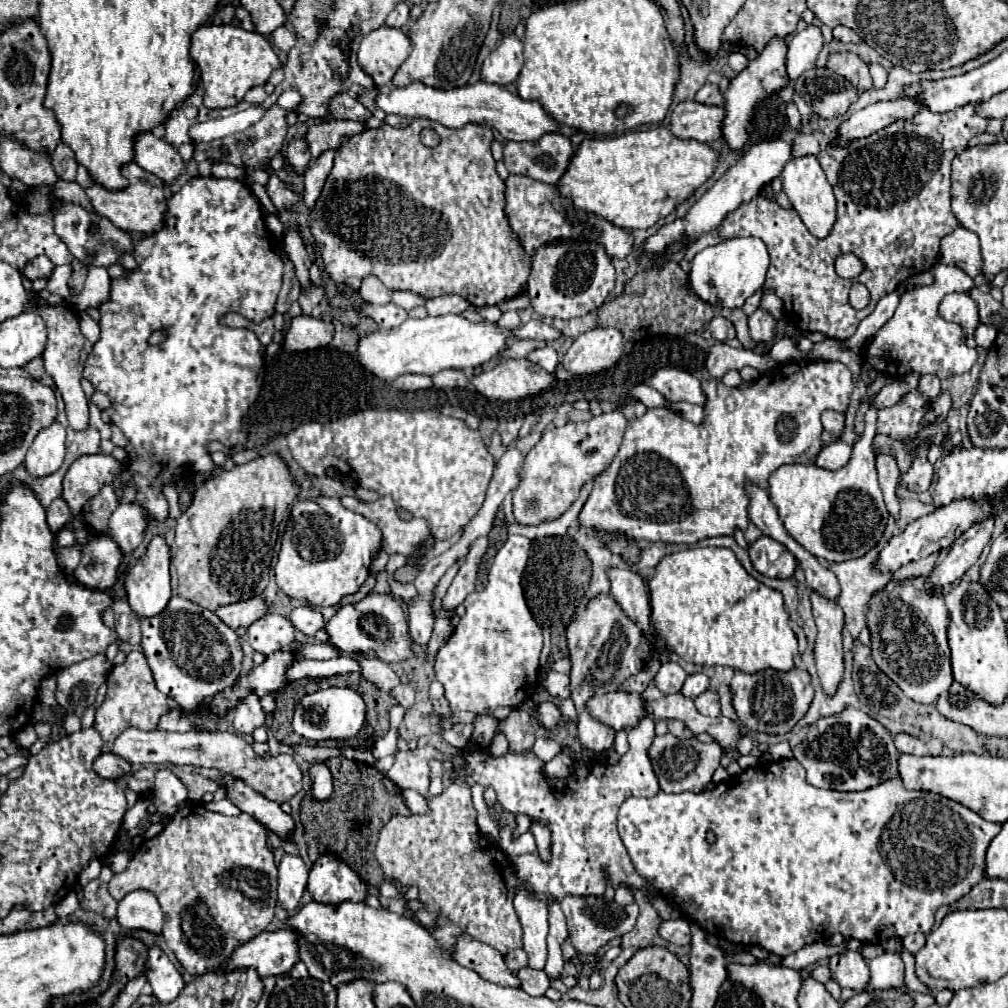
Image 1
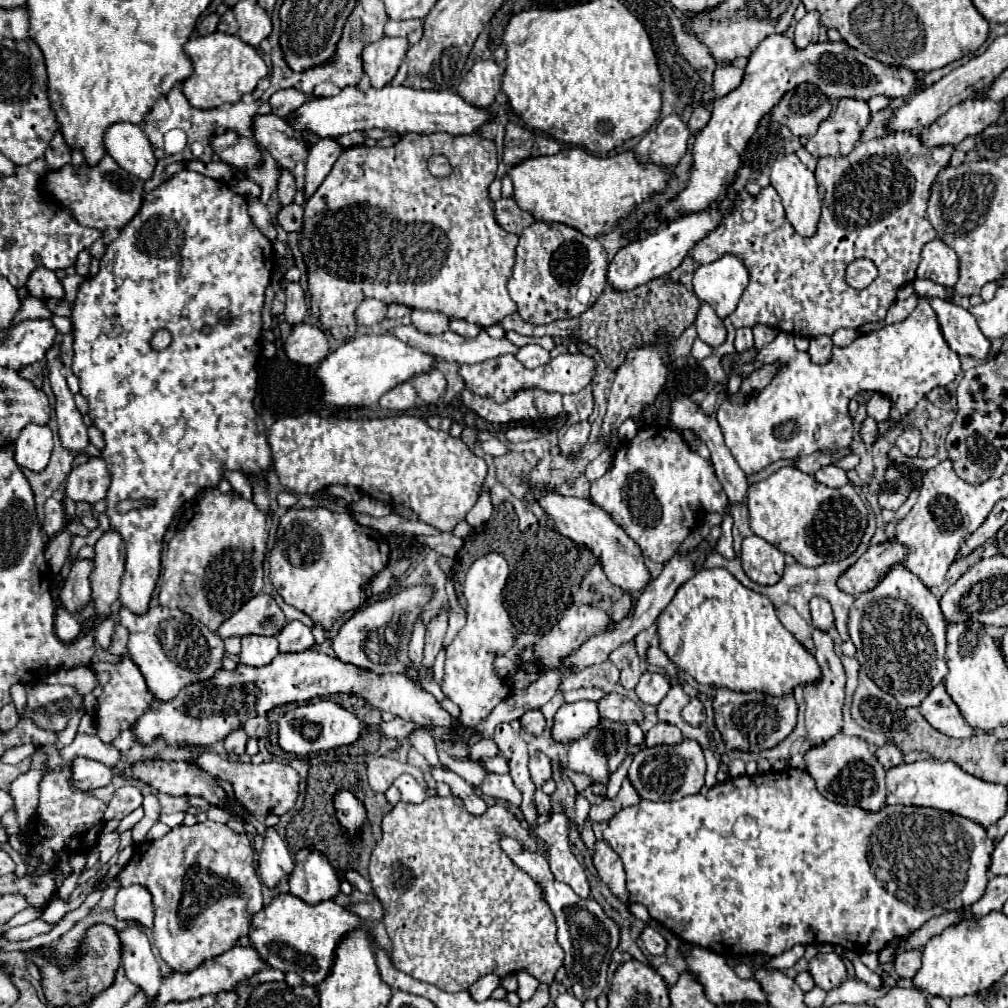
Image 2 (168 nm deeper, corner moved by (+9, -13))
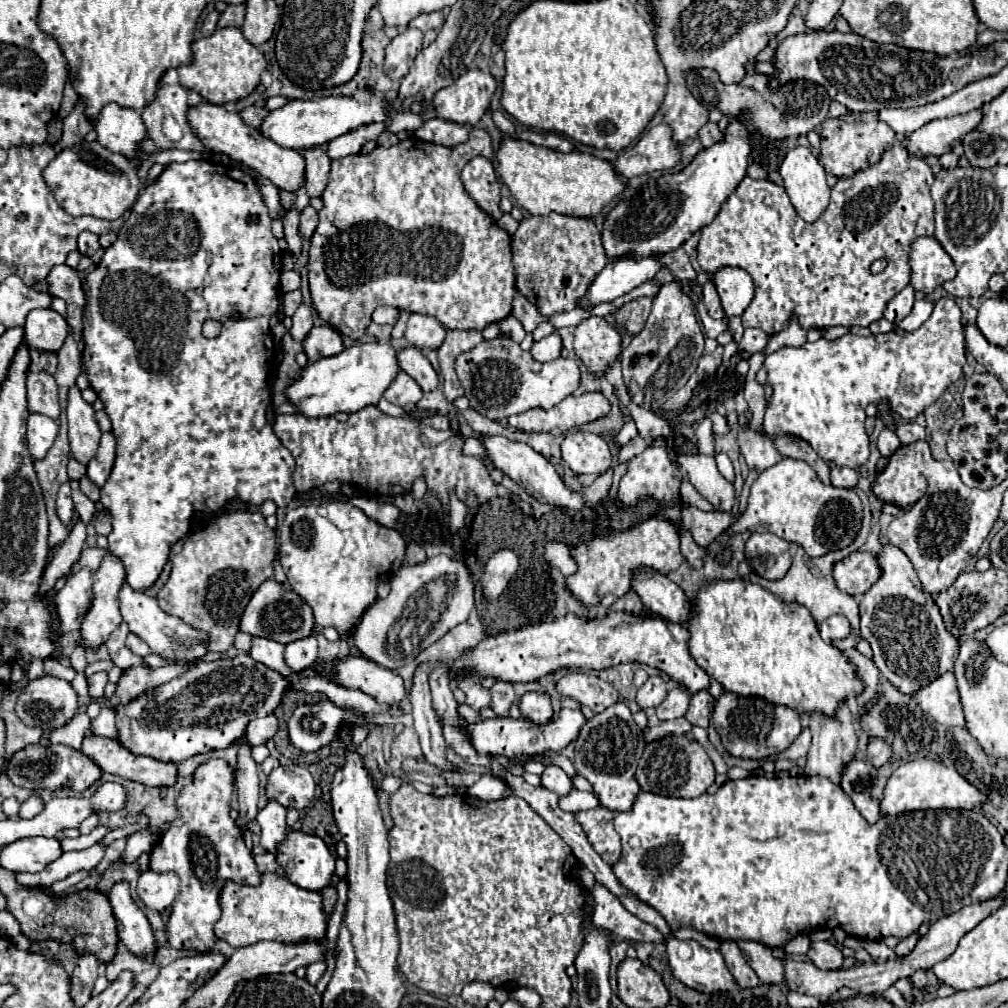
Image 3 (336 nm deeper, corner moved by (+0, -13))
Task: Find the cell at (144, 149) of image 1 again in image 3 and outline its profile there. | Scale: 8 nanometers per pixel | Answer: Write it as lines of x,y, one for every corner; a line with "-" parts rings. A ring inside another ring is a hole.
109,103
101,109
95,121
95,131
97,141
103,147
127,157
135,165
141,165
145,153
141,143
147,139
147,129
139,111

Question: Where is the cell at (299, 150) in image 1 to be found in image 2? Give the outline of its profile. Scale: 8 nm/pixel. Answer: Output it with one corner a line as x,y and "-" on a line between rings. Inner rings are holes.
284,169
282,171
282,177
280,177
280,183
278,183
278,201
280,201
280,207
290,205
294,201
294,195
296,195
294,177
292,177
292,173
288,173

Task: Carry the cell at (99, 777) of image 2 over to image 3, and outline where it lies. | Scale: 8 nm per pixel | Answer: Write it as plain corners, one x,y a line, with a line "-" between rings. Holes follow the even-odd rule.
29,745
23,751
15,753
13,759
9,761
7,767
7,775
11,777
11,781
17,787
25,787
31,791
39,791
39,789
59,789
59,787
71,787
75,791
85,791
89,789
95,781
101,779
103,771
99,765
93,765
93,761
89,761
89,757
85,757
81,751
67,747
67,745

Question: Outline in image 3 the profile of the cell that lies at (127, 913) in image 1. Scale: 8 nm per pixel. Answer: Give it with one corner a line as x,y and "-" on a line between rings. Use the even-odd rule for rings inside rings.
145,871
137,883
137,895
151,911
163,913
173,905
179,891
179,877
175,873
153,873

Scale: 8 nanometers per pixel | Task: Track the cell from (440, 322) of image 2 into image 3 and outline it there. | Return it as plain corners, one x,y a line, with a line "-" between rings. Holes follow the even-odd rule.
413,313
405,329
405,339
419,349
437,349
443,343
445,333
447,329
435,317

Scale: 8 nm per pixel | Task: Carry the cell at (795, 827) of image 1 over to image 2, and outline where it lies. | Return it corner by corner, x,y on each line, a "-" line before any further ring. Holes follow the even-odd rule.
790,767
784,771
770,771
764,775
734,777
730,781
710,787
706,795
702,795
702,793
688,795
680,801
664,803
664,801
640,799
640,803
620,809
610,819
610,823
604,831
604,839
620,855
620,859
624,863
626,889
628,889
630,901
642,903
654,921
668,927
682,941
712,949
724,957
734,957
734,955
744,955
744,953
748,953
748,955
768,953
768,955
776,957
776,955
782,955
784,951
792,949
798,943
804,943
804,945
832,943
832,945
840,945
846,951
854,951
854,953
868,953
868,951
878,953
892,939
906,937
914,929
922,927
928,919
942,915
946,911
956,911
960,907
966,907
966,905
978,901
984,895
986,885
988,885
988,865
990,865
990,855
994,851
994,843
988,839
986,829
982,825
974,823
972,819
966,819
966,817
960,817
960,815
954,815
948,811
940,811
940,809
904,807
904,805
882,807
880,813
864,813
864,809
828,801
826,797
822,797
816,791
816,783
808,771
790,769
-
742,815
752,817
758,825
758,835
748,841
740,841
732,833
736,819

